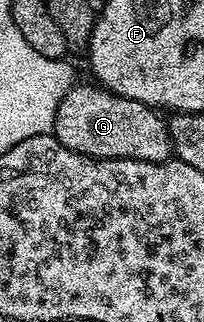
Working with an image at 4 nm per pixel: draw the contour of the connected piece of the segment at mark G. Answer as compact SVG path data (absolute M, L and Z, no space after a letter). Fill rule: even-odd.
M72 85L58 104L51 133L63 146L70 148L70 152L78 152L87 158L129 158L147 162L166 162L173 157L172 137L167 121L163 117L160 119L161 115L153 107L129 98L118 98L99 85L91 85Z

